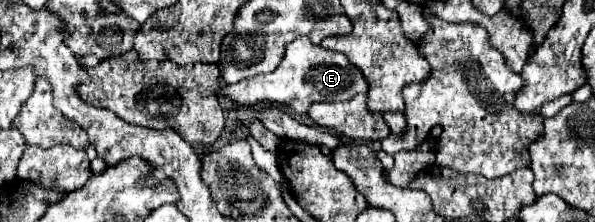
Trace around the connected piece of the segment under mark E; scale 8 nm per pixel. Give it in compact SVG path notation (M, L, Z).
M302 36L286 46L286 54L274 72L246 78L234 86L226 86L224 96L228 96L240 106L284 102L296 114L304 114L314 102L338 102L338 100L346 102L356 94L366 94L366 92L368 92L368 82L362 70L358 70L358 66L350 64L350 60L342 52L324 50L322 46L314 46L310 38Z

